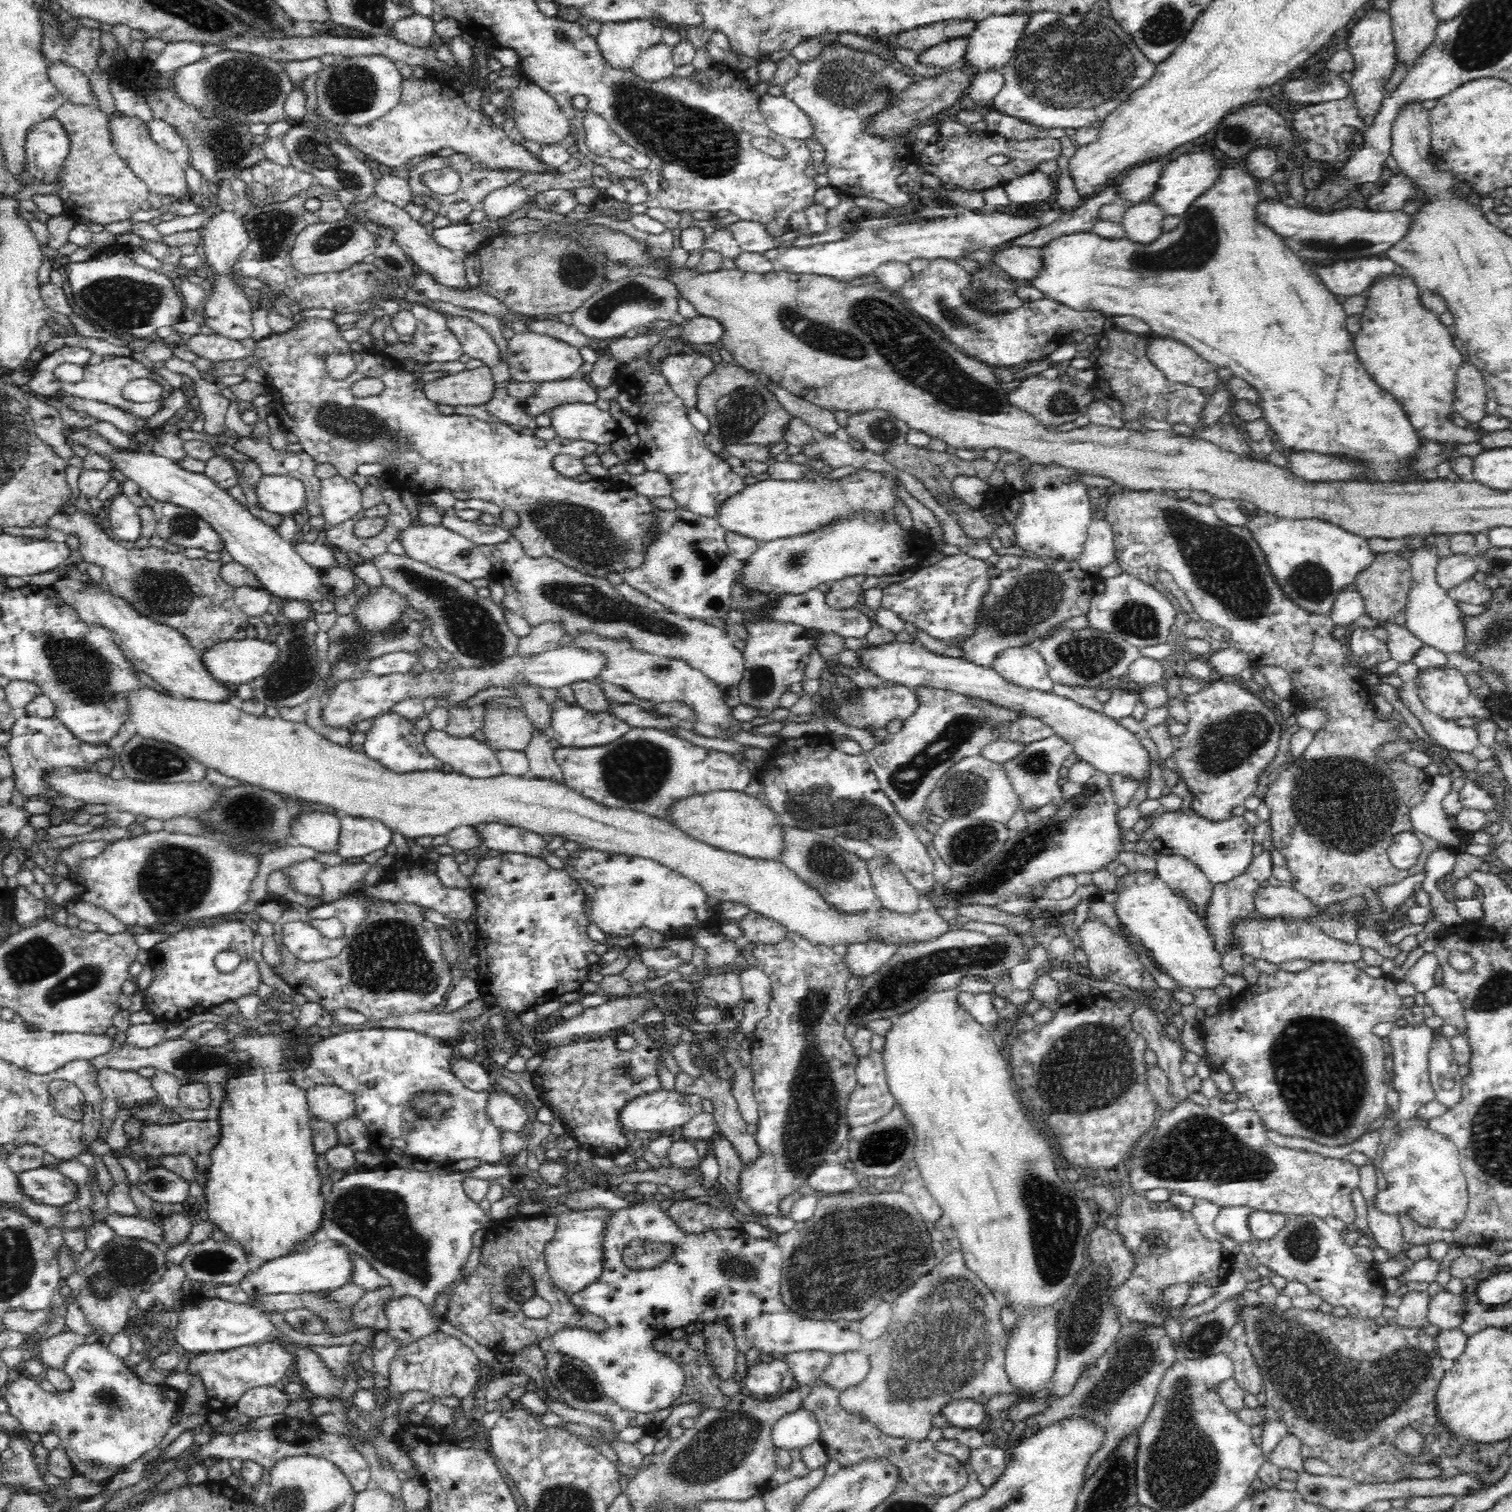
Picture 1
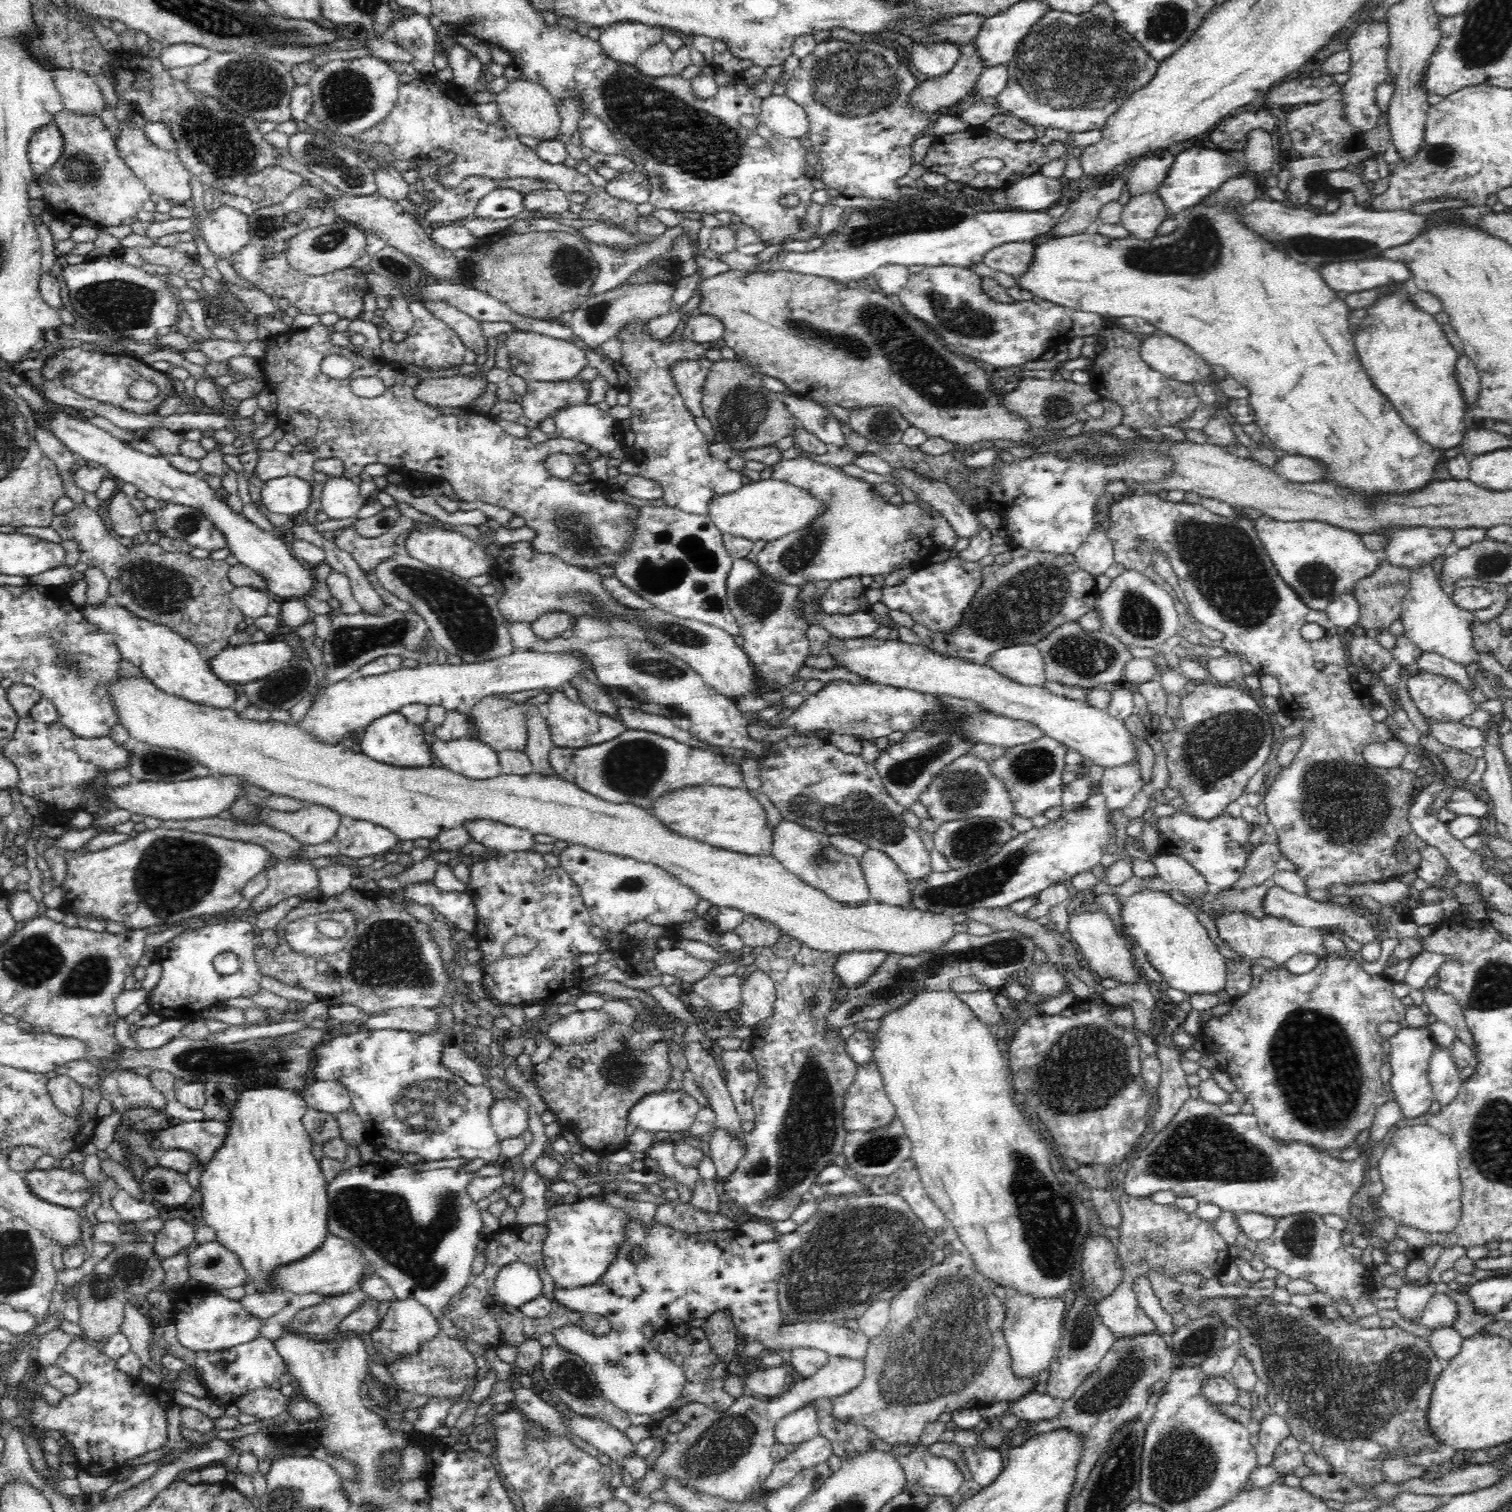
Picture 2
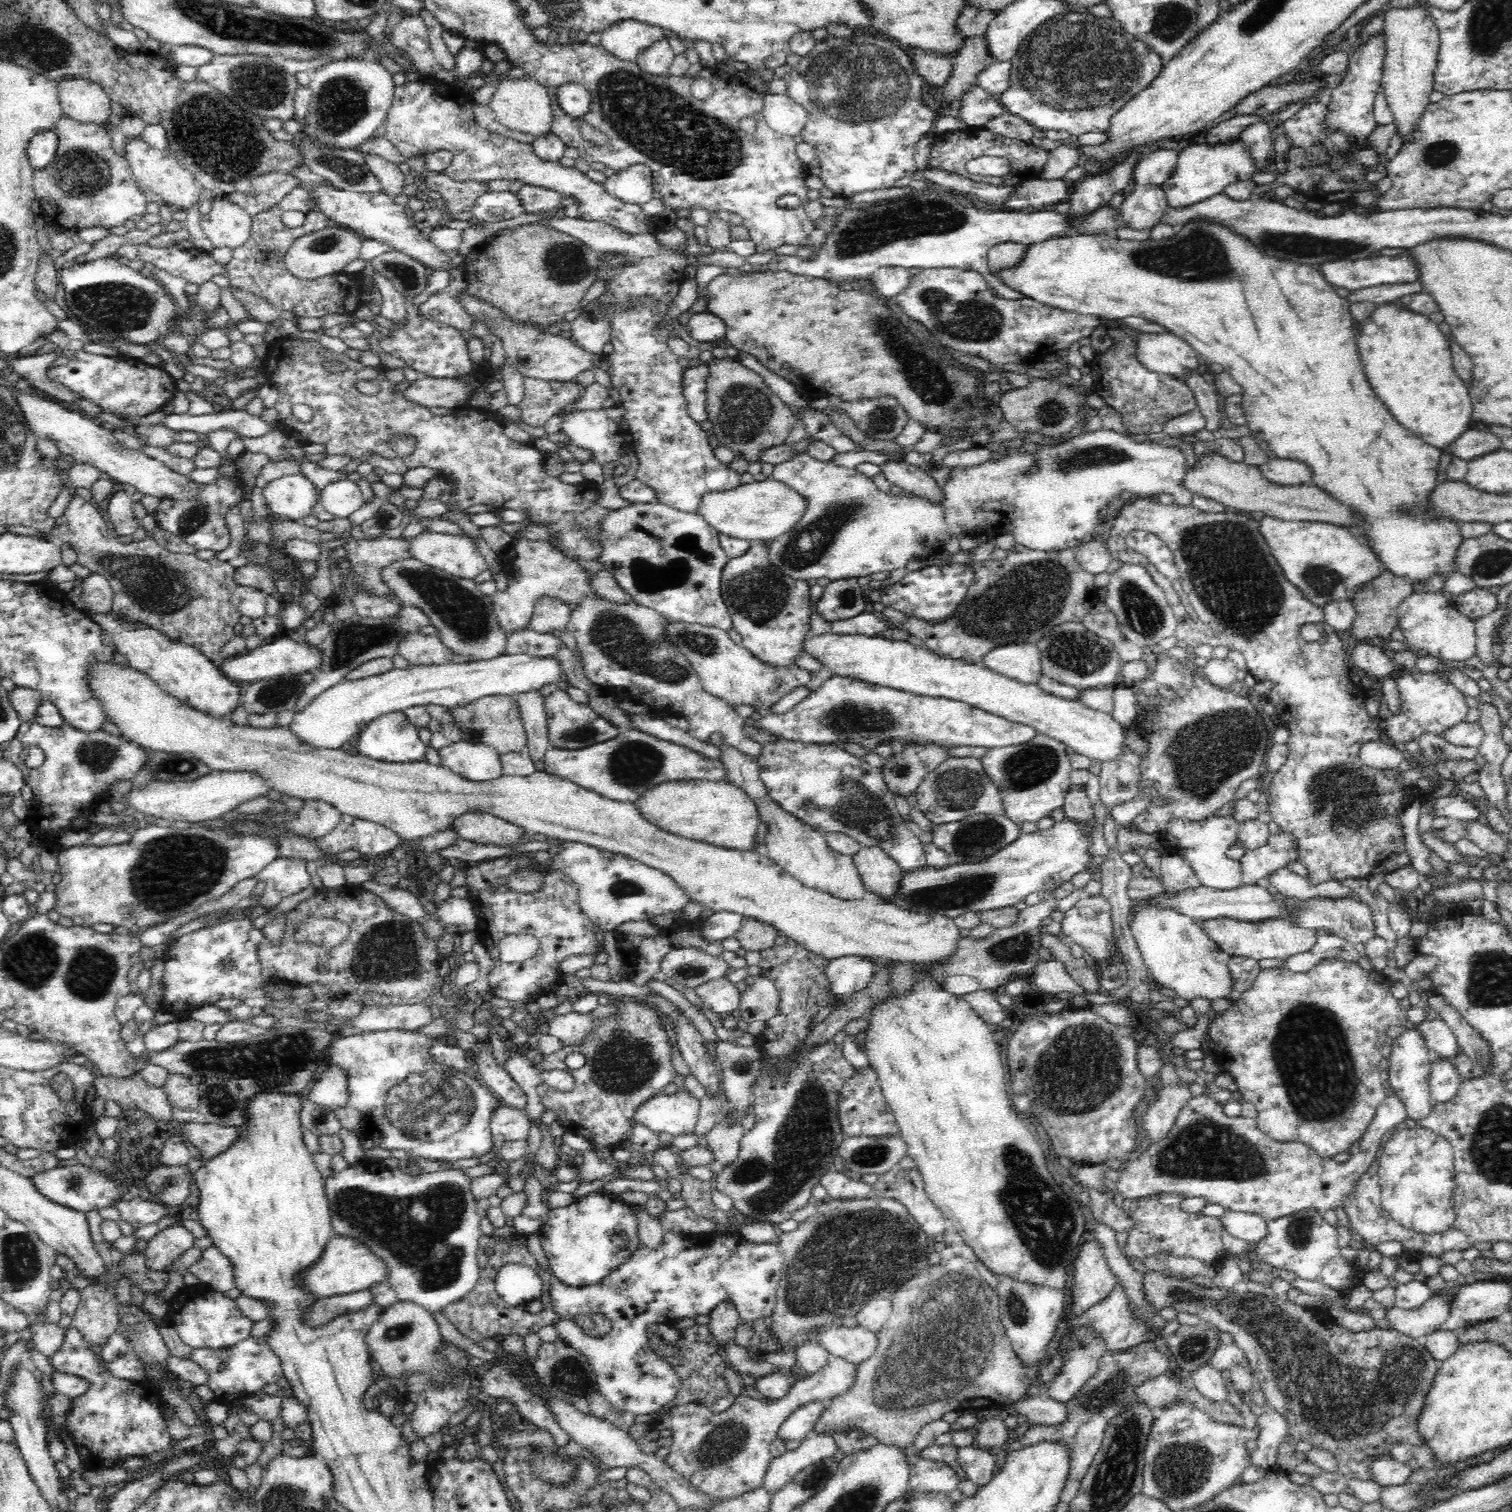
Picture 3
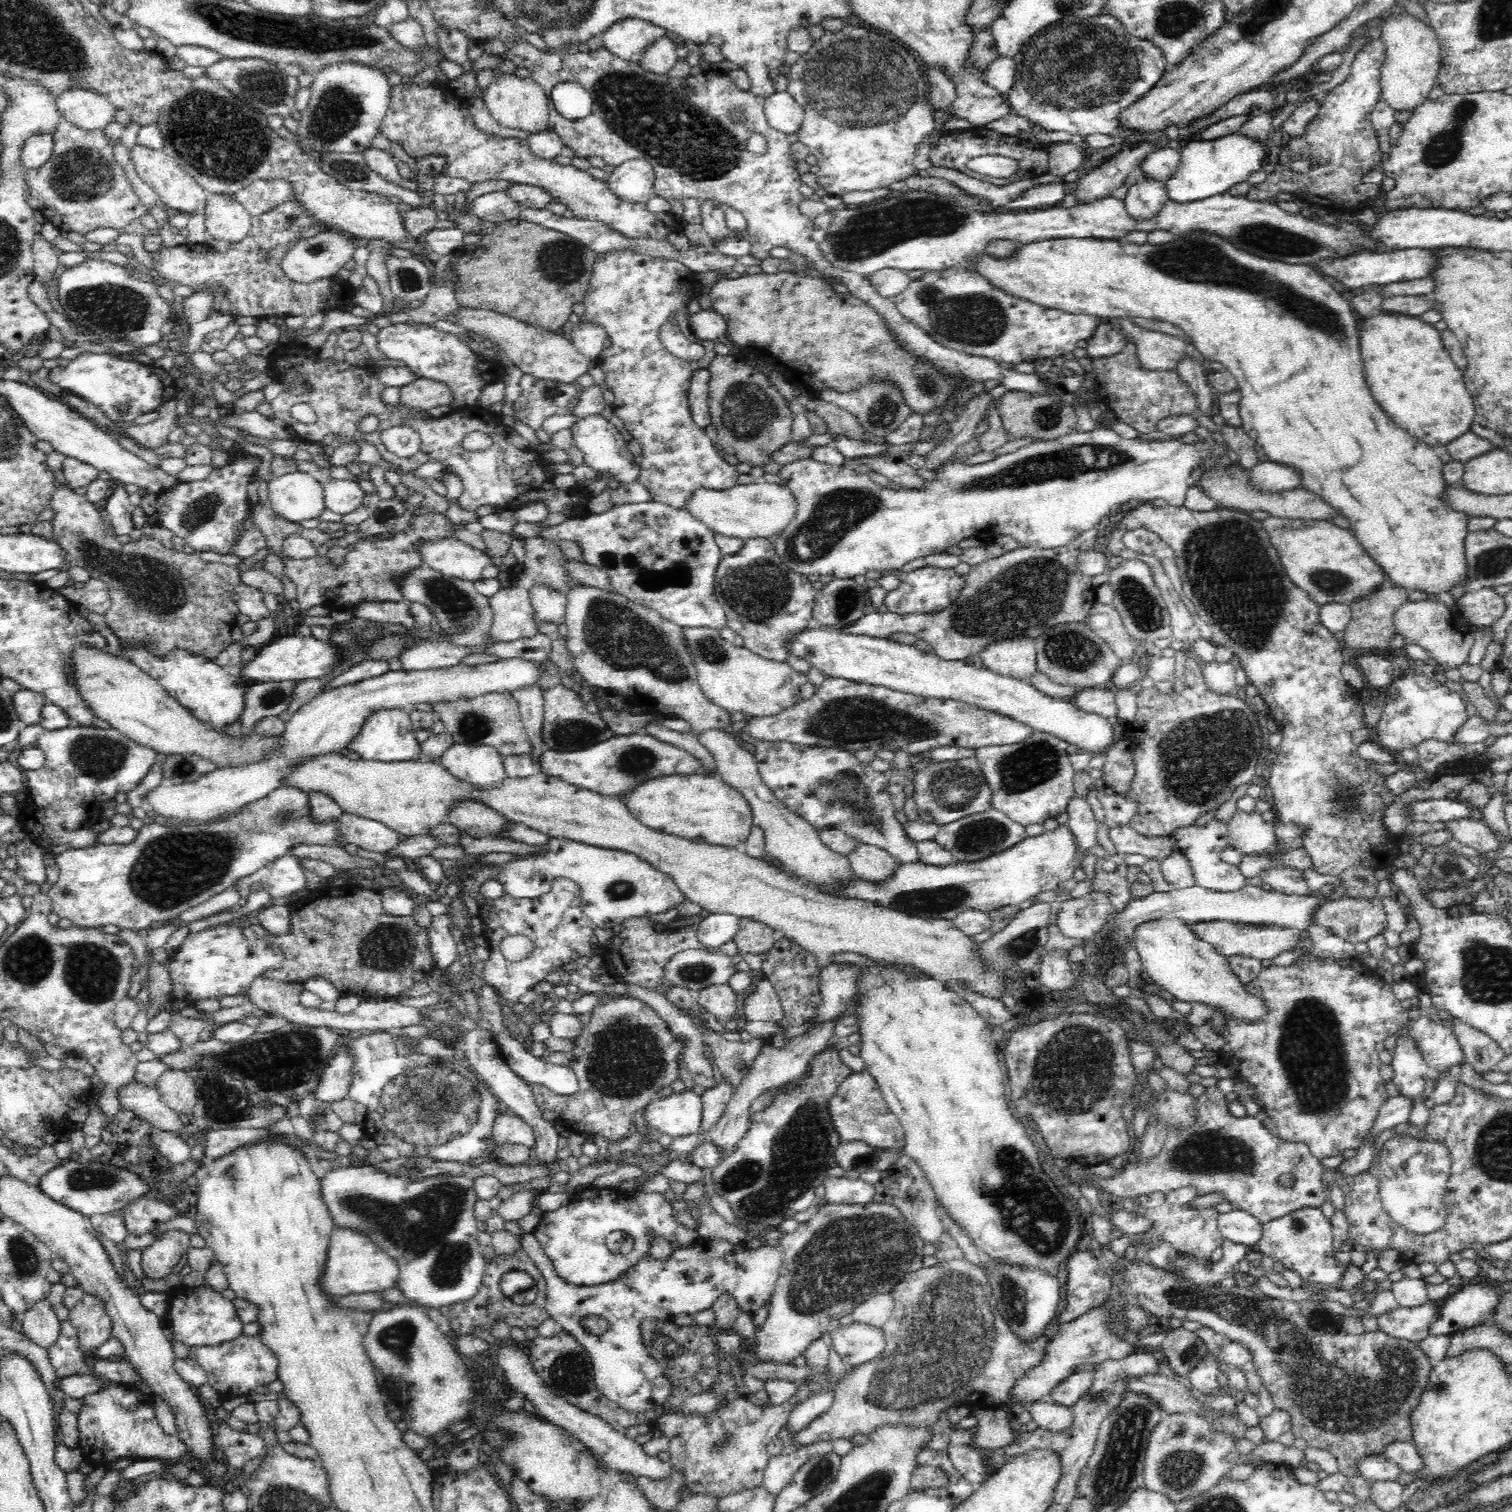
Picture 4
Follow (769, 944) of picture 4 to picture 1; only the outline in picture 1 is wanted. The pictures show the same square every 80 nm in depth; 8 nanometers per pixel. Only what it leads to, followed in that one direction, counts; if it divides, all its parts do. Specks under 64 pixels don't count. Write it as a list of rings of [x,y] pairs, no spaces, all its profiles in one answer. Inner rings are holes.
[[[749,912],[740,919],[738,923],[744,938],[754,944],[776,944],[784,938],[787,930],[774,920],[758,915],[756,912]]]

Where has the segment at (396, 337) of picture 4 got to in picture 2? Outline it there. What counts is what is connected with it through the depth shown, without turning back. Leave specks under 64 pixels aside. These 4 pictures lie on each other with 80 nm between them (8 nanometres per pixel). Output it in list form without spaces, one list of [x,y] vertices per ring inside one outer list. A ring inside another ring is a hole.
[[[420,298],[410,299],[409,310],[413,315],[413,325],[405,332],[406,338],[400,342],[384,340],[381,343],[383,352],[383,361],[397,363],[408,363],[431,370],[432,372],[446,372],[452,368],[458,369],[458,366],[464,364],[464,350],[466,345],[460,339],[454,329],[444,324],[444,321],[430,314],[424,306],[424,301]]]

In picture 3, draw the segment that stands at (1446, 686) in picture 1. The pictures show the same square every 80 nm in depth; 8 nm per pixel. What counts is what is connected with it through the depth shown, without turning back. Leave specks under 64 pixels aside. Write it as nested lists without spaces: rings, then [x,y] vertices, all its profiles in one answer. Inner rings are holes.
[[[1416,668],[1401,669],[1395,676],[1400,696],[1400,710],[1396,714],[1390,714],[1384,720],[1378,720],[1382,728],[1384,742],[1396,748],[1402,745],[1404,748],[1408,742],[1419,740],[1424,734],[1436,734],[1438,737],[1445,736],[1445,733],[1454,726],[1465,722],[1469,712],[1467,698],[1450,682],[1443,681],[1436,673],[1418,671]]]

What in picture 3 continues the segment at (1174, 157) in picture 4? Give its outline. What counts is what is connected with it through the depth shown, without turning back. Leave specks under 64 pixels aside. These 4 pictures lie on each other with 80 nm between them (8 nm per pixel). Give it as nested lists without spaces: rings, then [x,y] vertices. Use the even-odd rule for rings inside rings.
[[[1163,147],[1164,150],[1156,150],[1146,154],[1138,164],[1136,164],[1133,180],[1138,184],[1164,184],[1169,176],[1174,172],[1176,164],[1178,162],[1179,152],[1178,150],[1166,150],[1167,147]]]

